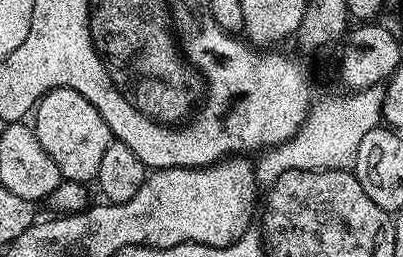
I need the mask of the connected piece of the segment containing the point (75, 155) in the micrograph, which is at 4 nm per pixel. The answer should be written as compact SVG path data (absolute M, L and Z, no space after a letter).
M56 87L42 95L35 107L35 130L39 145L55 161L62 180L69 180L75 183L88 184L96 180L99 161L103 159L103 153L107 151L107 145L111 141L111 132L107 121L75 89L70 87Z

